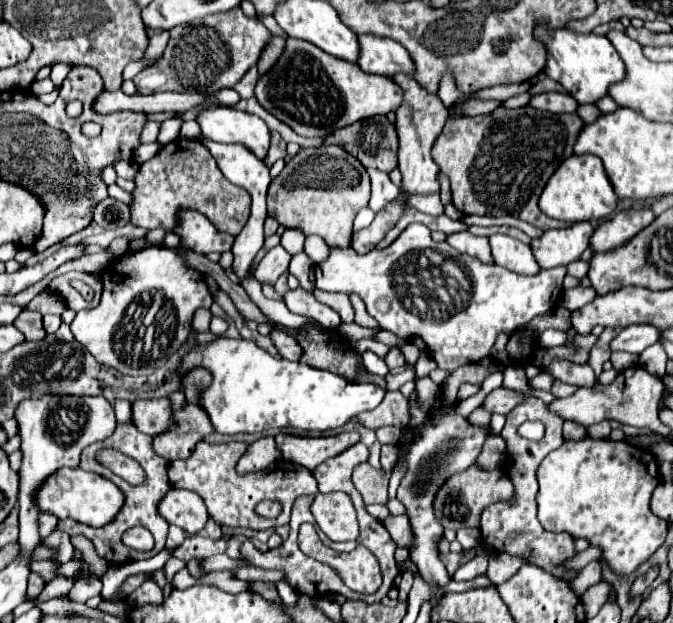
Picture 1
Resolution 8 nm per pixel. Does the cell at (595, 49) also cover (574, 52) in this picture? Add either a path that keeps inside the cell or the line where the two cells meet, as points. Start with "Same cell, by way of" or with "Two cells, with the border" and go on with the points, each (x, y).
Same cell, by way of (583, 59)

